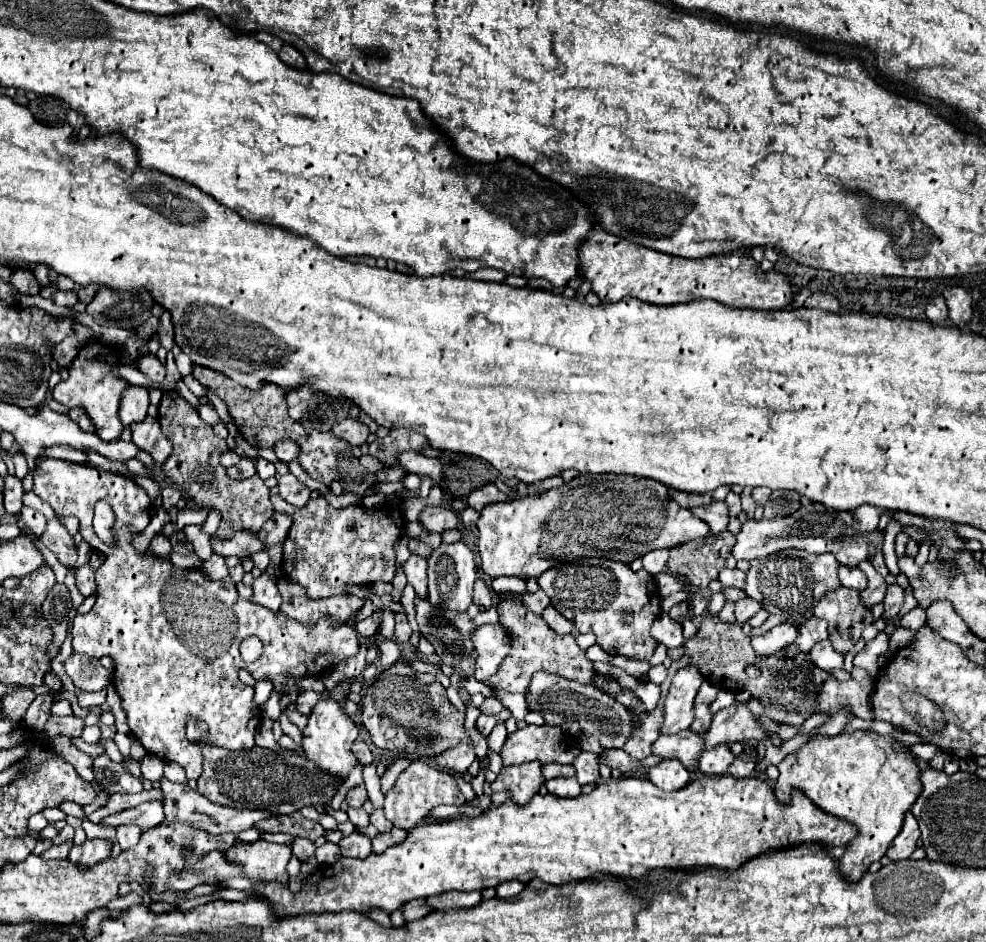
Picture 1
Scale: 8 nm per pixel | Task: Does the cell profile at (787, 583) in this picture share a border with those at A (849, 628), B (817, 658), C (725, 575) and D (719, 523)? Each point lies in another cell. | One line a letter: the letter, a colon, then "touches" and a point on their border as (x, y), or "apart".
A: touches (821, 597)
B: apart
C: touches (744, 580)
D: apart

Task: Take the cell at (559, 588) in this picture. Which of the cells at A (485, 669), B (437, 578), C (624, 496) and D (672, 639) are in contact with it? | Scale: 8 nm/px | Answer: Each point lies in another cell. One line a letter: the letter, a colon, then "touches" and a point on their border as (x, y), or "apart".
A: apart
B: apart
C: touches (581, 557)
D: touches (650, 628)

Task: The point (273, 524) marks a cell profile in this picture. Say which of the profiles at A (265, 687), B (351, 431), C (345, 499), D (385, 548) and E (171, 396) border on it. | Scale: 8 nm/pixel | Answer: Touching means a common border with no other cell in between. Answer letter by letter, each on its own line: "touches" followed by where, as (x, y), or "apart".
A: apart
B: apart
C: apart
D: touches (290, 524)
E: touches (266, 522)

